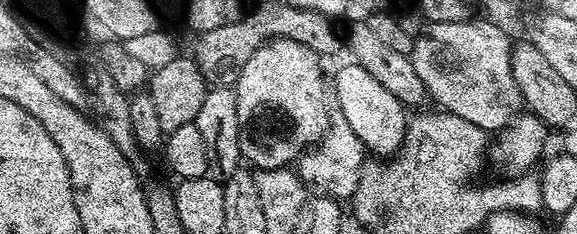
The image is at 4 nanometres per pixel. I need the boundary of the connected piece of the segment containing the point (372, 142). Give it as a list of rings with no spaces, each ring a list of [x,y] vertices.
[[[349,63],[337,75],[334,101],[335,104],[336,101],[340,104],[337,105],[338,111],[344,116],[346,123],[350,123],[350,131],[354,131],[357,142],[369,154],[388,159],[404,146],[404,136],[410,120],[409,114],[404,114],[407,113],[405,105],[394,99],[394,95],[390,95],[390,91],[386,91],[386,87],[382,87],[382,83],[378,83],[378,79],[374,79],[374,75],[370,75],[370,71],[366,71],[361,65]]]

